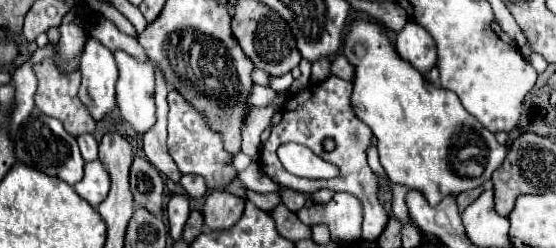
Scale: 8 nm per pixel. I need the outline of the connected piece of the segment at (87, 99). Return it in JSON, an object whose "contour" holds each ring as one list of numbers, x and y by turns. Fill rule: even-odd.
{"contour":[[88,38,82,58,80,58,80,72,82,72,82,84,80,84,80,98,82,102,90,108,90,114,94,116,94,120,104,120,110,116,110,112,116,106,116,80,118,80,118,68,114,62,112,52,96,38]]}

